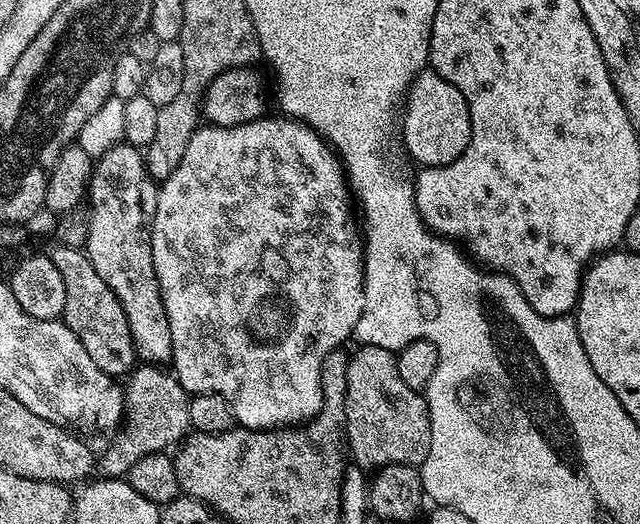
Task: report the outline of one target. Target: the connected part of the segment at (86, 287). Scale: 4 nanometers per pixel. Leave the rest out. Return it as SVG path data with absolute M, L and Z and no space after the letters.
M59 243L54 247L53 250L49 250L48 256L54 267L58 268L66 288L66 303L61 313L64 324L78 336L99 370L115 377L125 376L135 366L138 358L122 305L98 275L98 271L94 270L94 265L90 263L85 250Z

